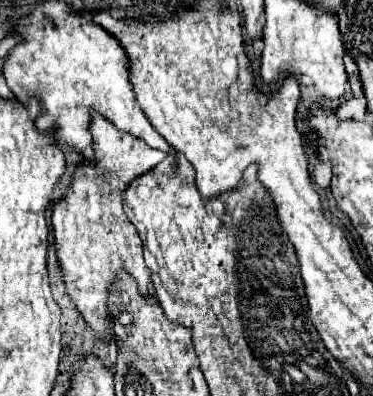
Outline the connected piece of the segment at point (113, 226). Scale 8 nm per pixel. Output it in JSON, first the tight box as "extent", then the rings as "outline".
{"extent":[53,112,165,346],"outline":[[[93,112],[91,118],[91,132],[93,132],[93,140],[95,140],[95,158],[97,158],[97,166],[89,166],[89,164],[81,164],[75,172],[75,178],[71,182],[69,194],[59,200],[53,206],[53,232],[55,232],[55,250],[57,250],[57,260],[59,260],[59,268],[63,274],[63,282],[67,288],[67,294],[71,296],[71,300],[77,304],[81,316],[85,318],[85,322],[89,324],[89,328],[97,334],[107,334],[109,340],[105,340],[109,346],[117,344],[117,338],[113,334],[113,318],[107,310],[107,298],[109,298],[109,286],[115,284],[117,274],[123,270],[129,276],[133,276],[139,284],[139,292],[147,298],[155,298],[155,286],[151,282],[151,270],[145,266],[143,260],[143,246],[141,246],[141,238],[137,228],[127,220],[127,214],[123,212],[123,194],[127,190],[127,186],[143,176],[145,172],[153,170],[163,158],[165,154],[159,150],[149,148],[143,140],[127,134],[127,132],[119,132],[109,120],[105,120],[103,116],[99,116],[97,112]]]}

